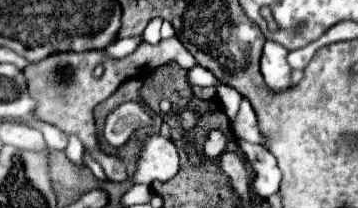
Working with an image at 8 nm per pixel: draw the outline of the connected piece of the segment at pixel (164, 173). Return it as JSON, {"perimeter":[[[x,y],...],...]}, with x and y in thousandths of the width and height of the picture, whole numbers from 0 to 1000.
{"perimeter":[[[430,644],[413,654],[385,740],[380,827],[369,875],[374,885],[425,885],[430,865],[464,875],[497,827],[497,721],[486,712],[480,673]]]}

